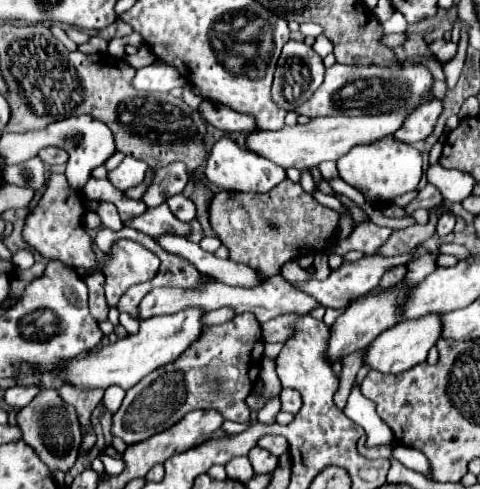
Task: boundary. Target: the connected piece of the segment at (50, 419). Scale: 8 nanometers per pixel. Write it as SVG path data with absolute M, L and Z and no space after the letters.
M41 389L35 399L23 407L17 417L17 427L23 433L23 441L39 455L39 459L49 467L49 469L61 469L69 471L77 459L77 449L81 441L79 433L79 421L75 415L75 409L67 403L61 401L55 389Z

